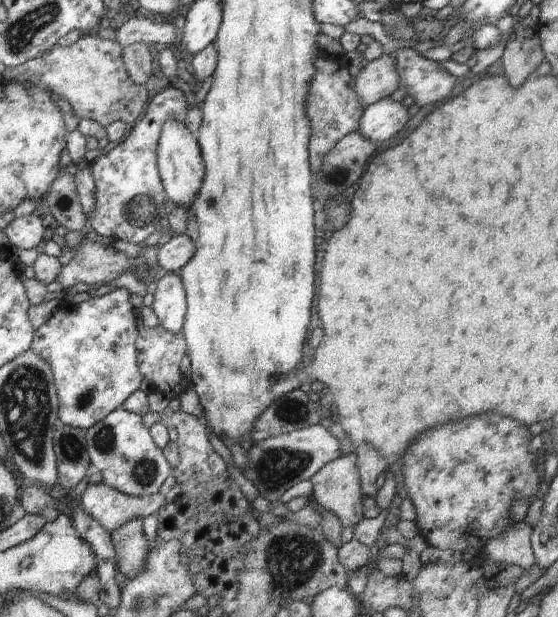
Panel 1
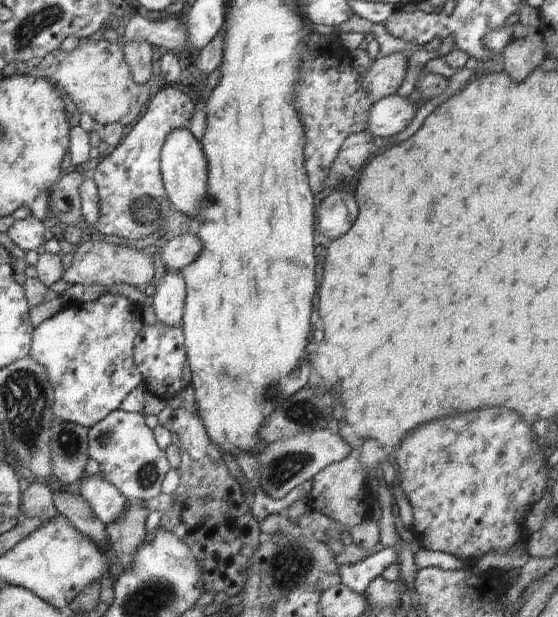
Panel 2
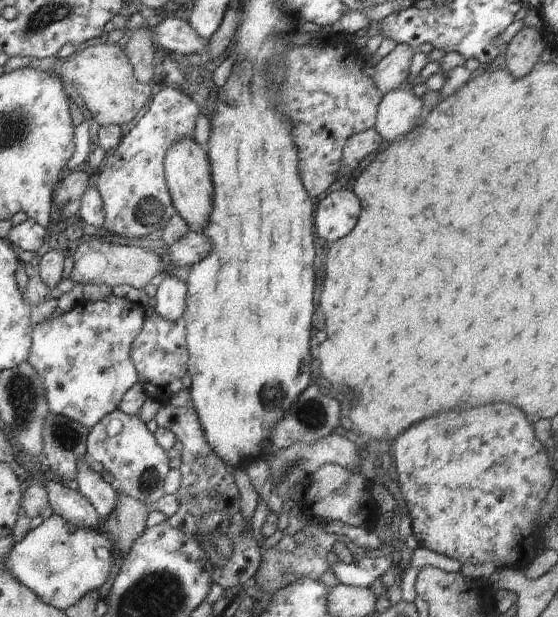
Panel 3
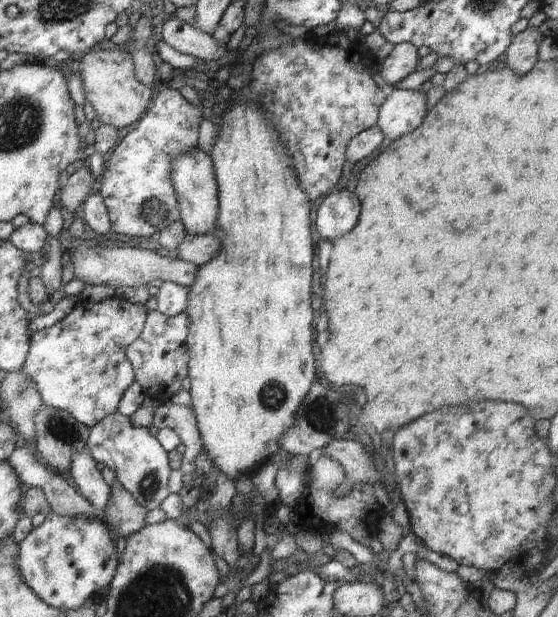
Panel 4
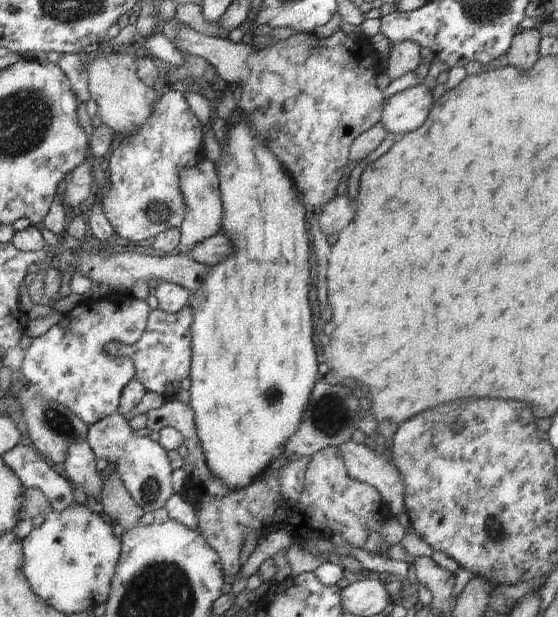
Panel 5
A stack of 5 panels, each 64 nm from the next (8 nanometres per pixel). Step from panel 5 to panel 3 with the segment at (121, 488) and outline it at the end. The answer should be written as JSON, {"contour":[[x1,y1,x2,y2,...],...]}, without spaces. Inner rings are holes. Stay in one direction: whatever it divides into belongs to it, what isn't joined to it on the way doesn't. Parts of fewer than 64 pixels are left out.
{"contour":[[118,490,112,512,105,518,102,529,112,536,114,548,128,554,132,543,147,527,146,519,151,508,143,502]]}

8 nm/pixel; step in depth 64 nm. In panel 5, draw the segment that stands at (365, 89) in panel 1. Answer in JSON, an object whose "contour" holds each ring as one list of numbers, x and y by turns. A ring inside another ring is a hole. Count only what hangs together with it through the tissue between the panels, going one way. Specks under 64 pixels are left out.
{"contour":[[398,41,389,52,386,74,394,79,415,71,421,64,419,44,412,41]]}

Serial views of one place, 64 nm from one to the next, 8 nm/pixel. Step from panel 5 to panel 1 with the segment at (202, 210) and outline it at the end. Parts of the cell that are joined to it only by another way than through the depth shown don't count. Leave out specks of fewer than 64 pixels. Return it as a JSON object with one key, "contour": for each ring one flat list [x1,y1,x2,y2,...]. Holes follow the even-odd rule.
{"contour":[[169,118,163,124,158,141,157,165,168,200,188,210,202,186,205,166,196,135,191,133,182,122]]}

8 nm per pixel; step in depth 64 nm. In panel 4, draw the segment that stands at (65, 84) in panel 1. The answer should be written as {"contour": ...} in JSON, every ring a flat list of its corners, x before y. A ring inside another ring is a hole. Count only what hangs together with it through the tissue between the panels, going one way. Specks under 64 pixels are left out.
{"contour":[[126,47,107,50,94,49,76,62,74,66,80,70,86,101,92,103,96,117,103,125,110,125,119,131,126,130,130,124,139,122,152,102,152,89,141,83,135,75,133,56]]}

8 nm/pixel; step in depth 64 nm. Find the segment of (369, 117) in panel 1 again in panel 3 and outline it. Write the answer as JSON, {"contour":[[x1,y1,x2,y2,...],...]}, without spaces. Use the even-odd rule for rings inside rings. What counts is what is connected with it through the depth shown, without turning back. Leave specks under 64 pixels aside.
{"contour":[[400,88,387,92,377,106,377,119,374,128,387,141,396,140,396,136,404,136,422,120,422,108,424,108,422,99,415,95,412,90]]}

